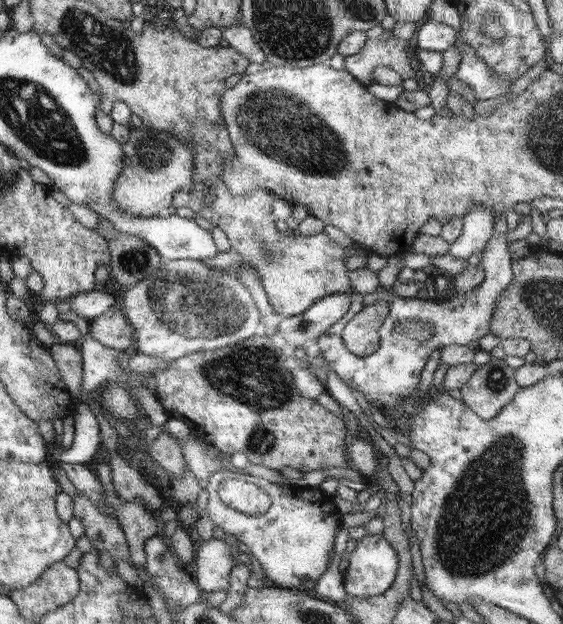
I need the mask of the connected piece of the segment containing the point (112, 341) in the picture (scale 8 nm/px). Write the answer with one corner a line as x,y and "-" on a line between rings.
110,309
90,321
89,333
100,343
118,351
134,350
134,328
122,311

